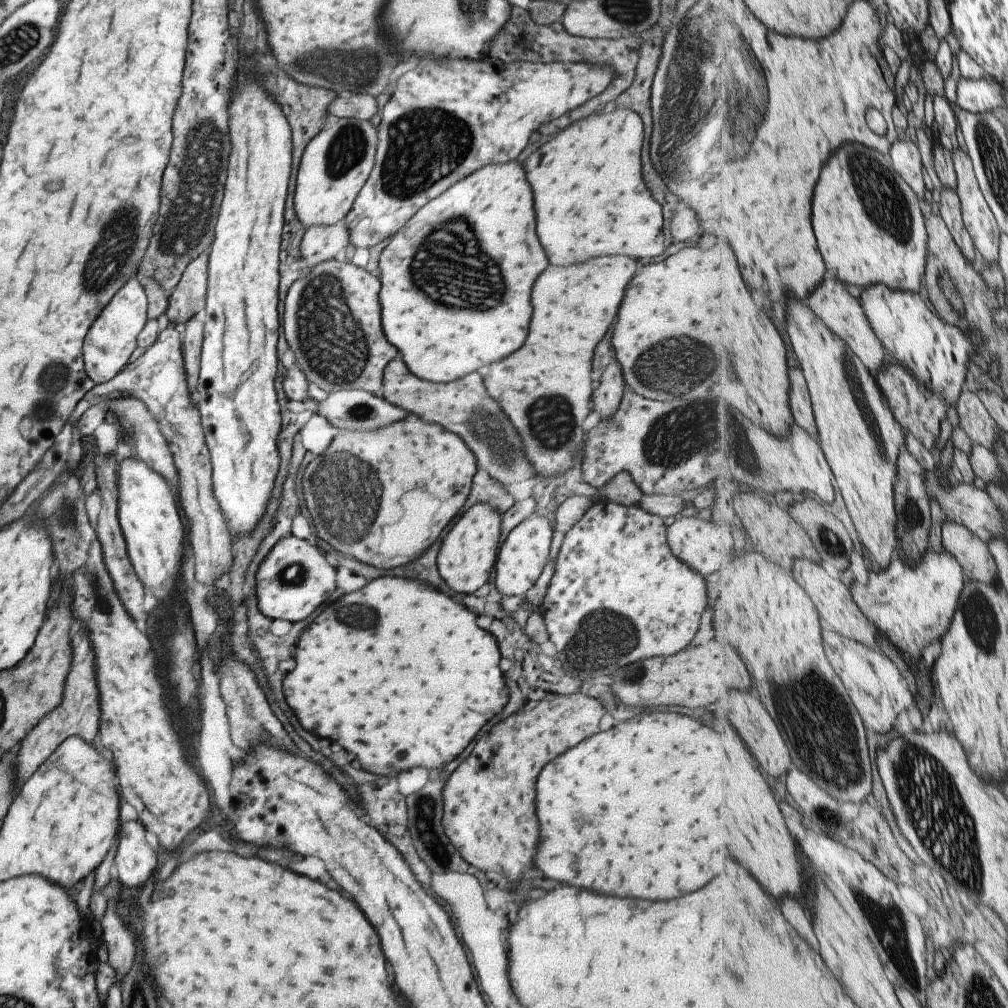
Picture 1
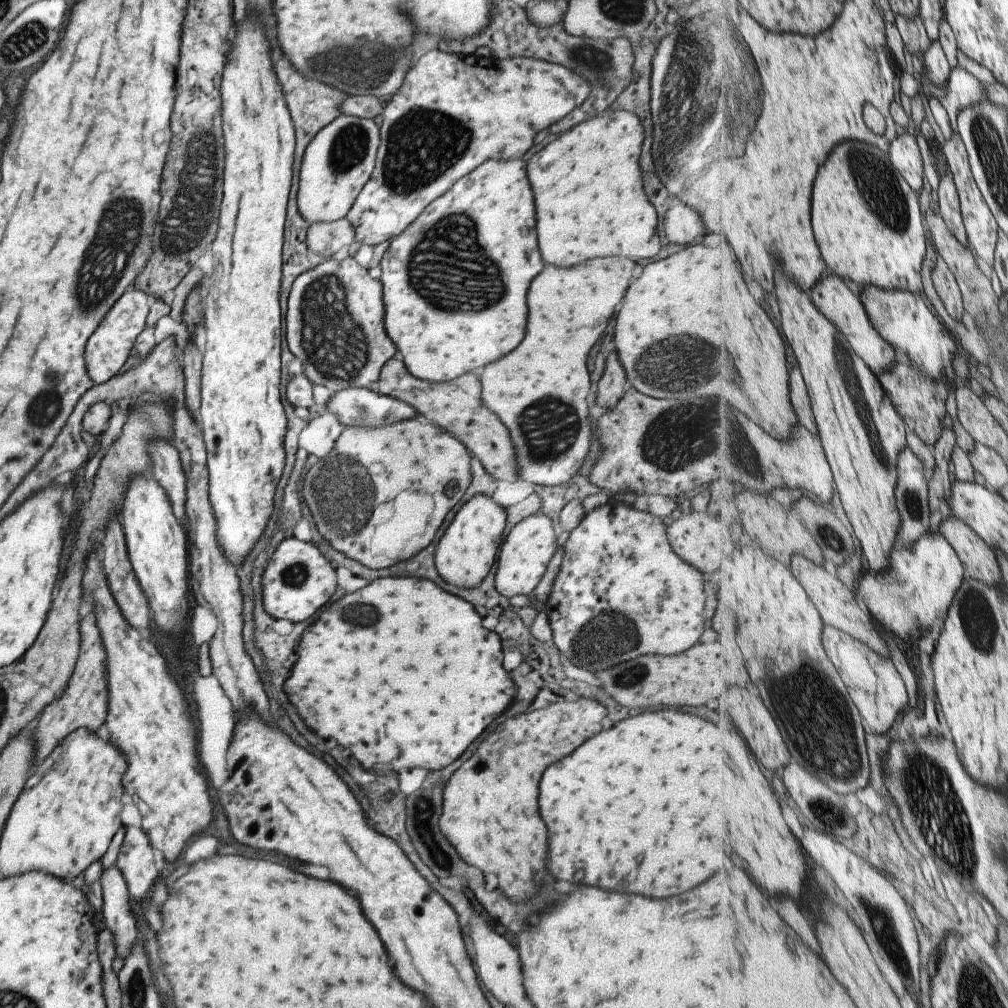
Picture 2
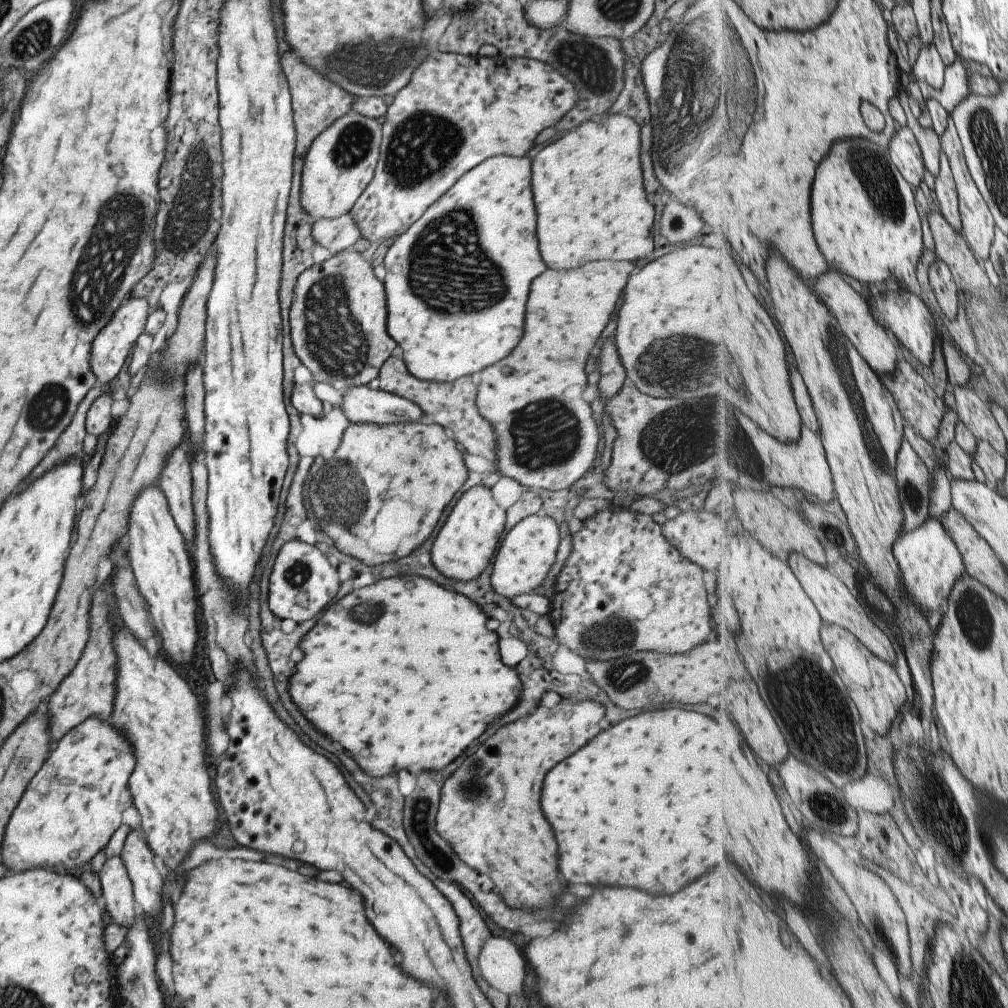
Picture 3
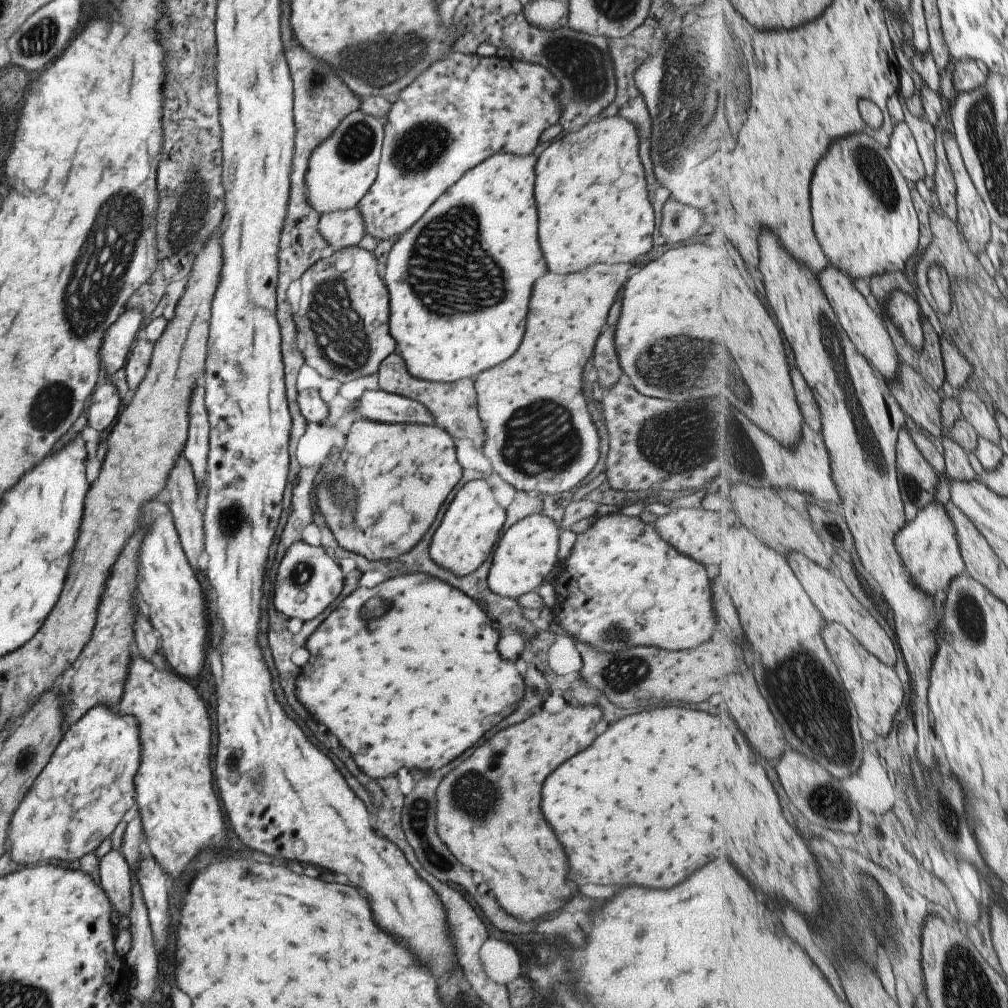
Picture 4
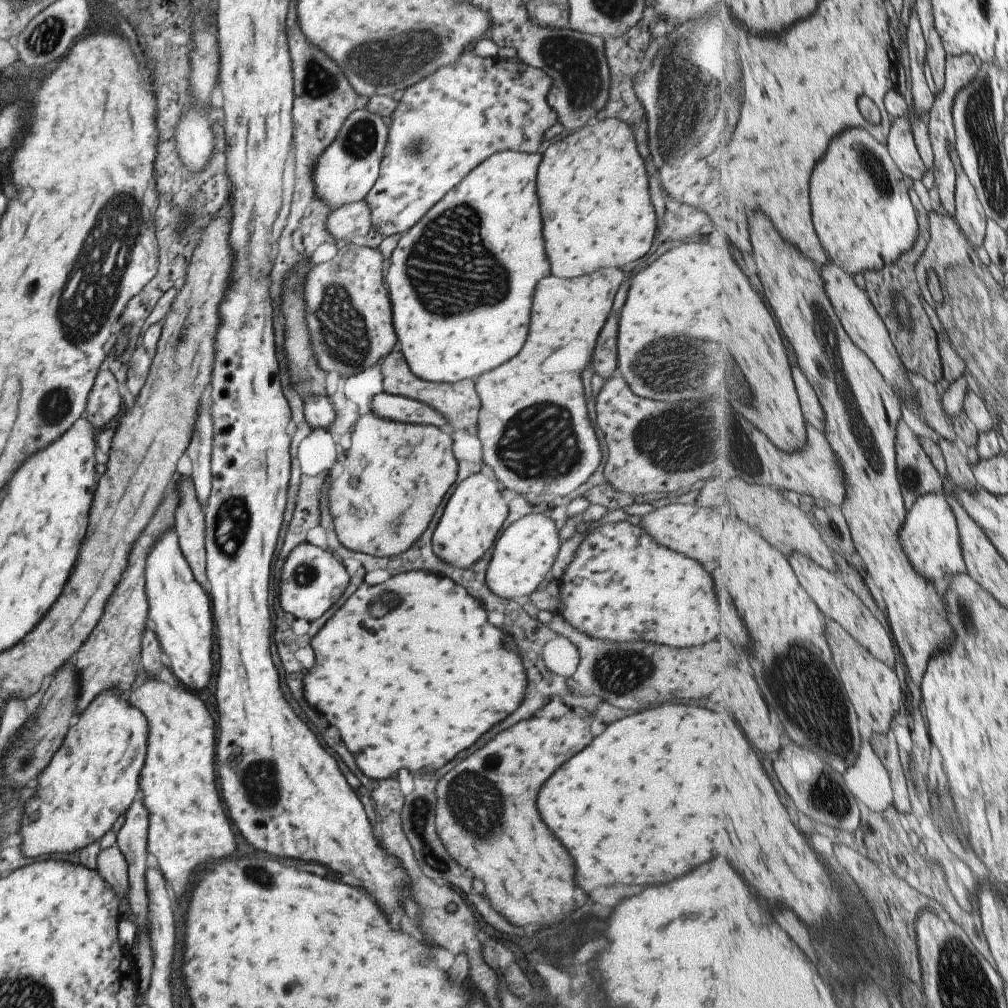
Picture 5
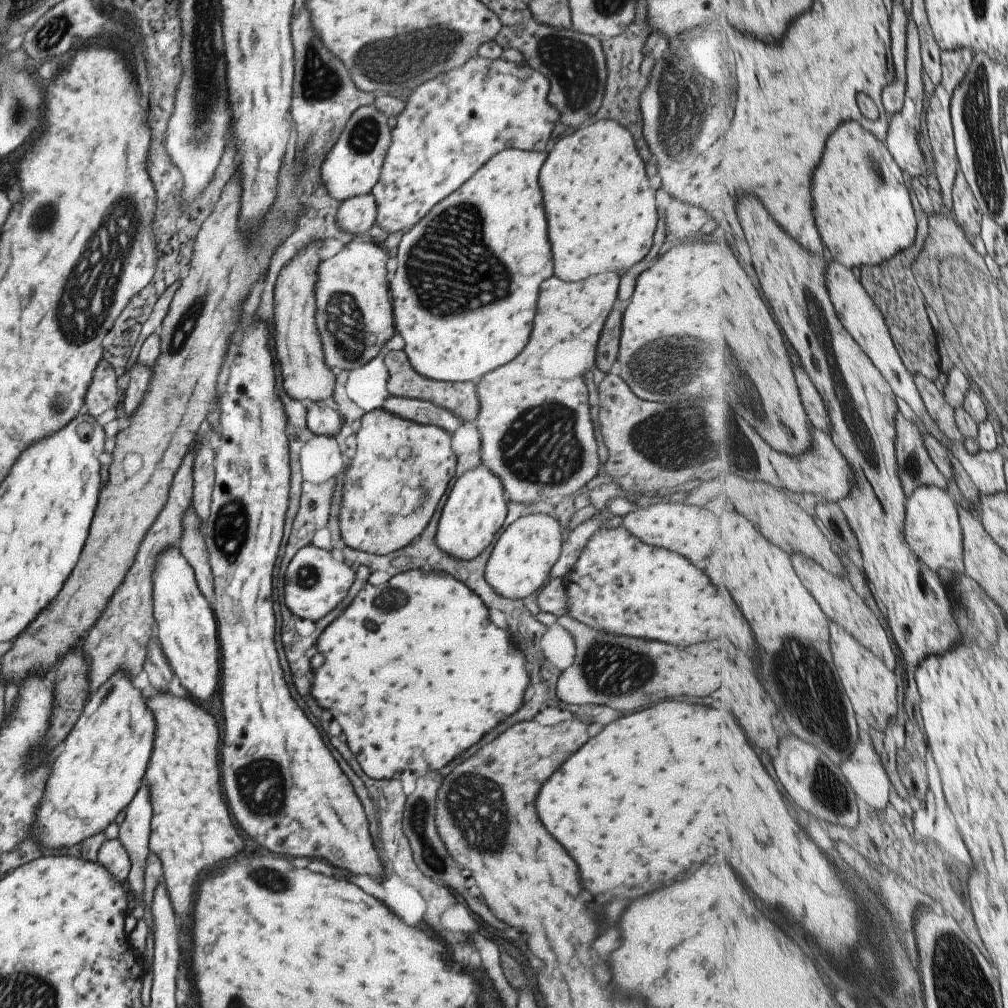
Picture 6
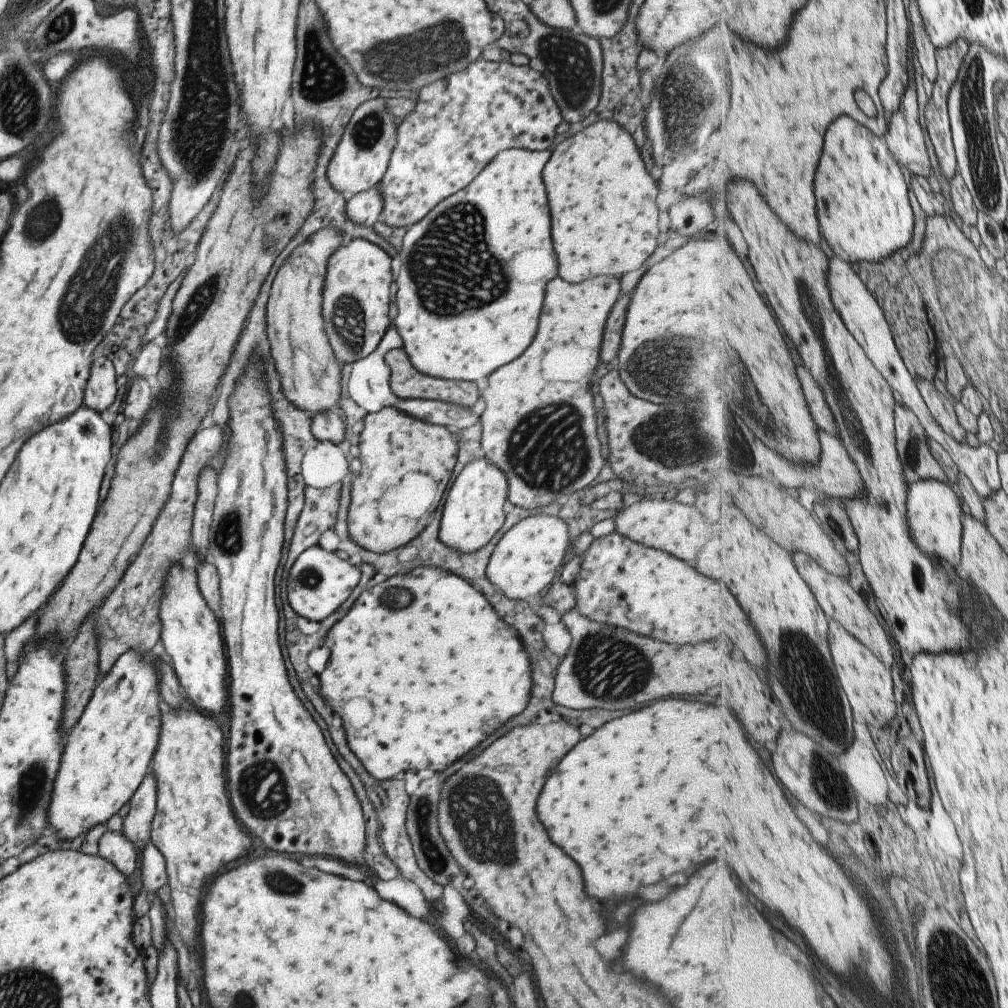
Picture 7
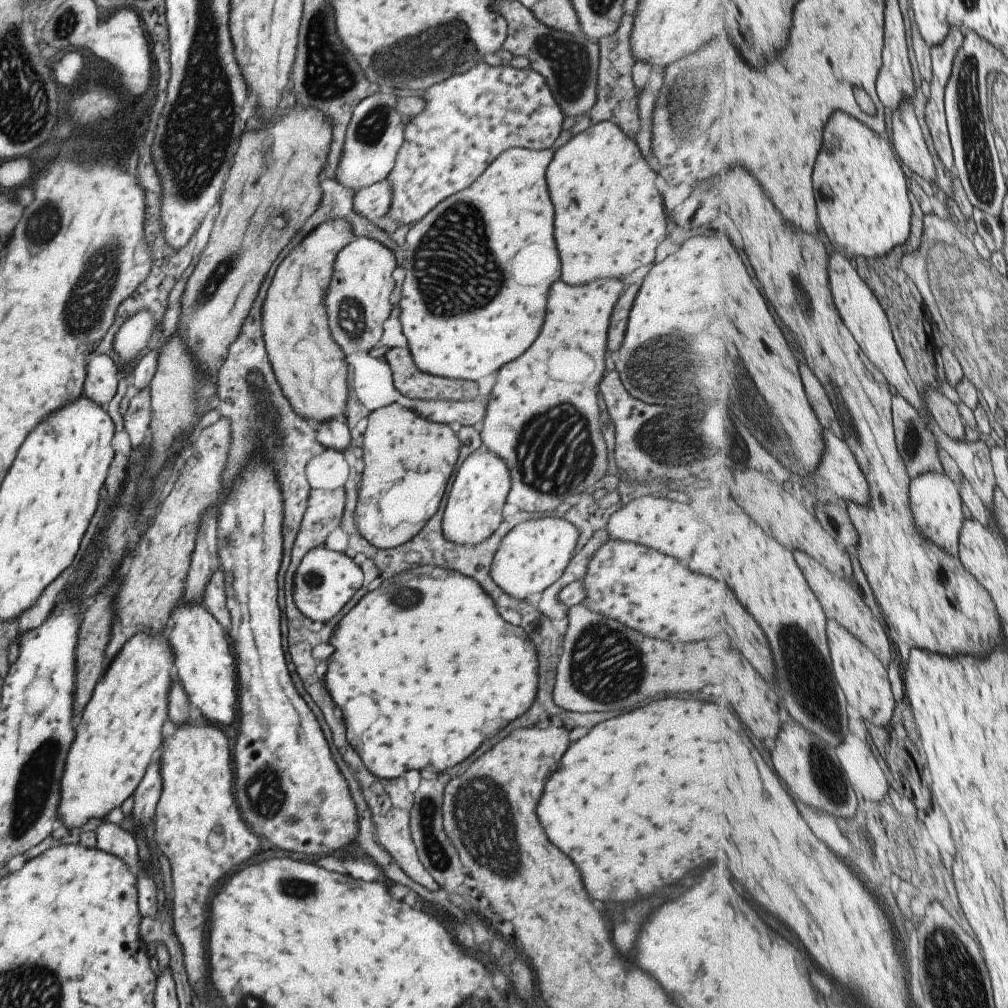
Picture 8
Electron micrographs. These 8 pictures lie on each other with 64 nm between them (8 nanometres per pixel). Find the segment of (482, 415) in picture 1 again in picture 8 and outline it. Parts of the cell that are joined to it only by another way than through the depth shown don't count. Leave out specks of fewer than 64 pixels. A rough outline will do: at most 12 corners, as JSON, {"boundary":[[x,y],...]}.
{"boundary":[[408,348],[385,360],[394,387],[415,400],[475,399],[476,381],[421,372]]}

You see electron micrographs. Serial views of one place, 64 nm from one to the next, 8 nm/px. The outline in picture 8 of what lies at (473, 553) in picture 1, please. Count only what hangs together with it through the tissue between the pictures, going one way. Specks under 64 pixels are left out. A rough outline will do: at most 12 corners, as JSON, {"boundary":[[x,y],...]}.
{"boundary":[[484,446],[454,476],[444,537],[464,547],[503,522],[511,475]]}

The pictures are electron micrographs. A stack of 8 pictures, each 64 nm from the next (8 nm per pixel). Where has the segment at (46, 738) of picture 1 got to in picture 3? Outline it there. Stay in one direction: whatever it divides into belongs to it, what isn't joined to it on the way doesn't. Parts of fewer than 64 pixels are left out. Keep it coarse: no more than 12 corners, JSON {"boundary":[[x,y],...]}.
{"boundary":[[110,578],[92,598],[90,638],[43,705],[54,744],[92,714],[116,694]]}

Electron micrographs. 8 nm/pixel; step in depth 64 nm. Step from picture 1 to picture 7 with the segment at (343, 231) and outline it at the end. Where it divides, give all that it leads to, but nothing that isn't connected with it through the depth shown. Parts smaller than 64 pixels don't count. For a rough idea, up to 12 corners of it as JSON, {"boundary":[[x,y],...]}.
{"boundary":[[376,185],[348,198],[346,216],[372,228],[384,198]]}

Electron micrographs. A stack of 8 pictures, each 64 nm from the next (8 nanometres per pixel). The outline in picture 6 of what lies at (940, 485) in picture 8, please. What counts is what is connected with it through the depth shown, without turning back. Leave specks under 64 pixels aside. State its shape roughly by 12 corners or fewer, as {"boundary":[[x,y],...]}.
{"boundary":[[948,489],[909,498],[906,540],[936,574],[966,573],[965,529]]}

